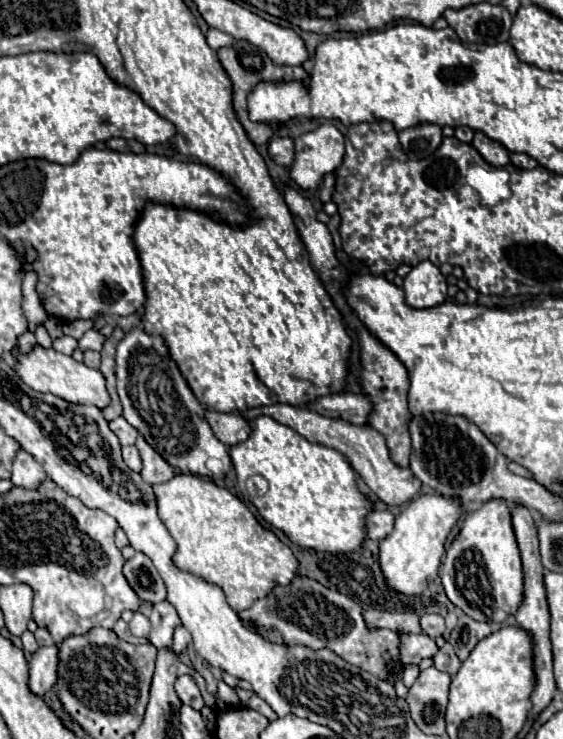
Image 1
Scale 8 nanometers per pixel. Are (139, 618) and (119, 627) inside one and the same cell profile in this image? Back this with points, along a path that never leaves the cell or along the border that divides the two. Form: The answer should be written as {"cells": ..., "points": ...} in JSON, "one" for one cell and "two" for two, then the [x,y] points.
{"cells":"two","points":[[128,623],[129,629],[134,636],[148,638]]}

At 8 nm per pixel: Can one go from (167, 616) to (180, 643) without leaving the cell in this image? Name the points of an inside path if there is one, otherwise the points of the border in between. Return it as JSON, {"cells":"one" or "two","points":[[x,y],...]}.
{"cells":"two","points":[[172,647],[172,640],[175,629],[181,624]]}

